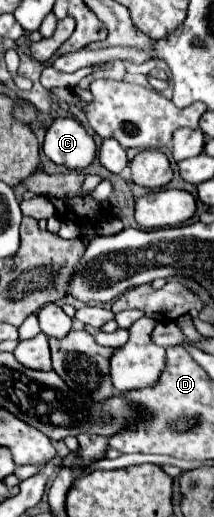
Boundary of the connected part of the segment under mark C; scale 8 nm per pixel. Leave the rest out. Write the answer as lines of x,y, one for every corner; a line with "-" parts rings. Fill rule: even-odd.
56,118
44,138
44,154
68,170
84,170
96,156
92,136
76,118

